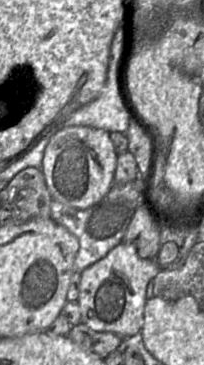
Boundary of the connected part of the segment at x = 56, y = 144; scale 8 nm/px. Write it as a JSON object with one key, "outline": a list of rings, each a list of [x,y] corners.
{"outline":[[[68,126],[56,131],[44,152],[41,170],[53,199],[84,210],[99,203],[114,183],[118,154],[110,132],[86,126]]]}

